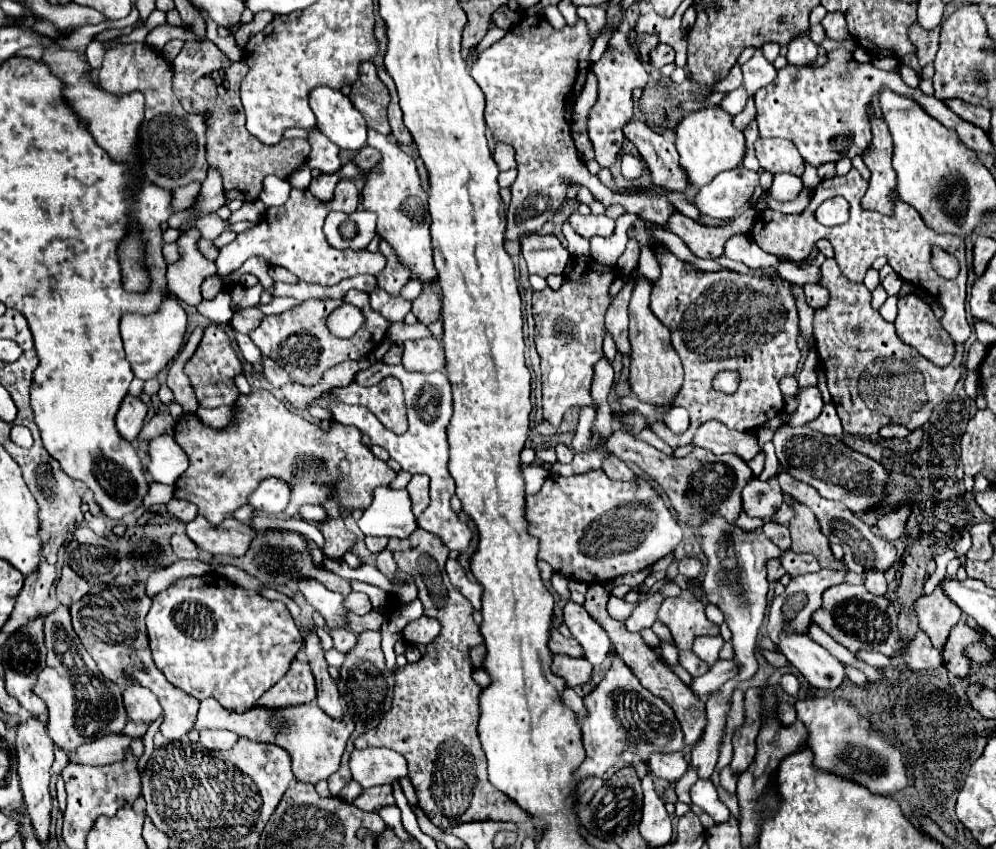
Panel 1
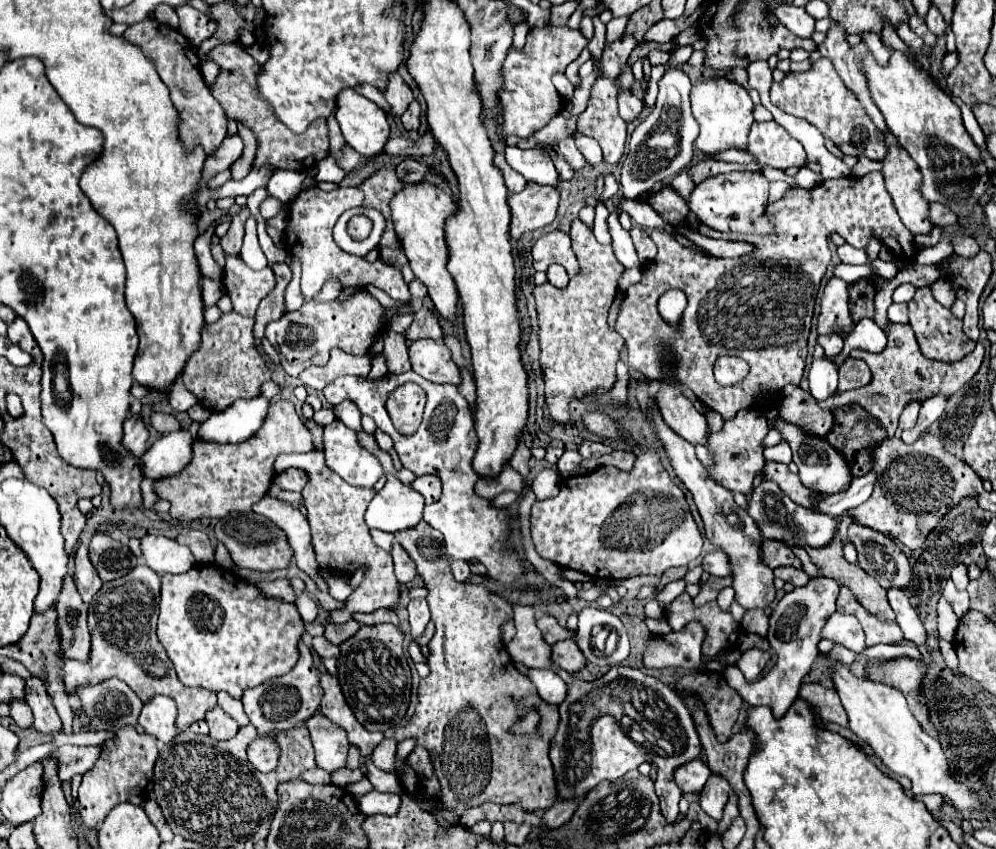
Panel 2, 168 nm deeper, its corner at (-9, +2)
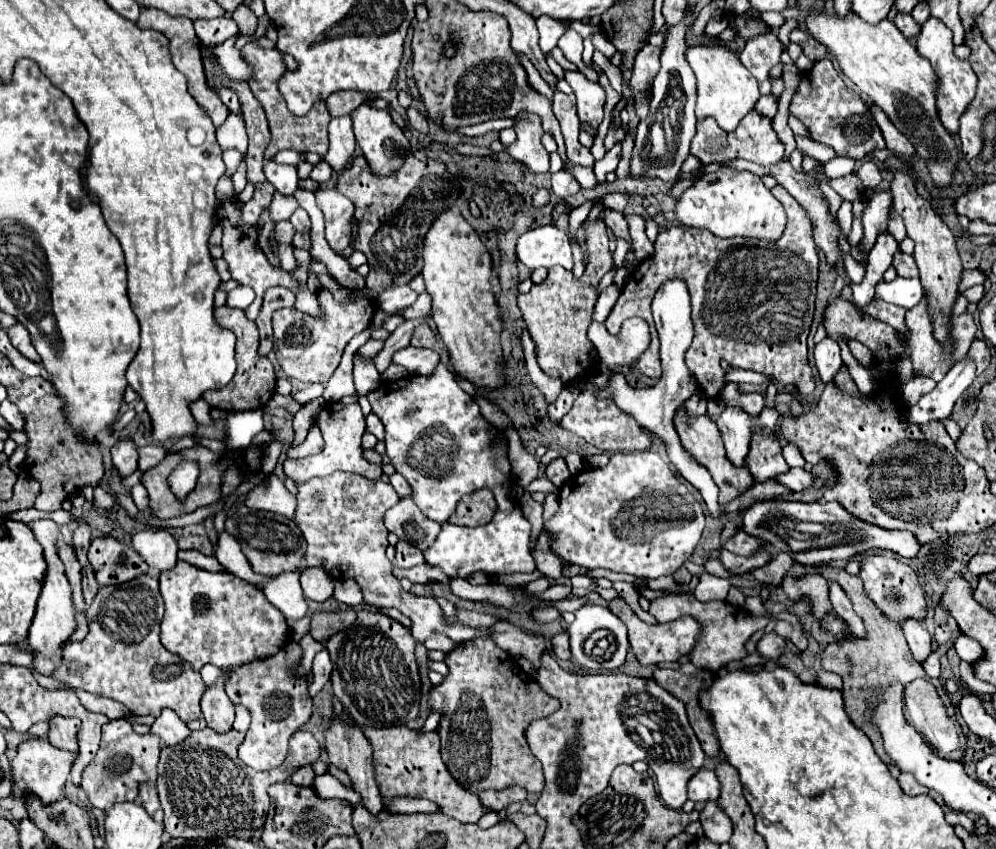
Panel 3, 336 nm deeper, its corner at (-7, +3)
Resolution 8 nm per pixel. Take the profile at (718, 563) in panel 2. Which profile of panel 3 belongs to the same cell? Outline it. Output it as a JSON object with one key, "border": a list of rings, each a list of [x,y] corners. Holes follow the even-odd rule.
{"border":[[[722,548],[720,550],[720,562],[726,566],[728,572],[732,574],[746,574],[762,564],[766,564],[770,560],[770,550],[766,548],[766,552],[758,552],[758,556],[750,556],[750,558],[744,558],[744,556],[738,556],[738,554],[732,554],[730,550]]]}

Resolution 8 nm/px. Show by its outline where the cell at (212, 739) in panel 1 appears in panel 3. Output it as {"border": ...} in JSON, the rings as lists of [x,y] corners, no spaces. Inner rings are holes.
{"border":[[[222,680],[208,688],[202,696],[202,716],[214,732],[228,732],[234,724],[234,704],[224,692]]]}

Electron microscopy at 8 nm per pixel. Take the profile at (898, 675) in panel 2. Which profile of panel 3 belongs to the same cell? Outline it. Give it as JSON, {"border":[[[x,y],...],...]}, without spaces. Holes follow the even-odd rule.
{"border":[[[818,564],[816,568],[818,568],[816,572],[822,574],[828,582],[834,580],[844,588],[844,592],[848,594],[848,598],[850,598],[850,602],[854,606],[854,612],[864,620],[864,626],[868,630],[868,638],[848,638],[848,640],[840,640],[836,644],[828,644],[828,648],[822,654],[822,666],[826,670],[832,670],[832,672],[842,676],[842,680],[844,680],[842,696],[844,696],[846,714],[850,716],[850,720],[854,720],[854,724],[858,724],[856,728],[860,728],[872,740],[876,754],[886,764],[892,764],[892,760],[886,756],[886,752],[882,748],[882,740],[880,740],[876,728],[870,726],[870,722],[868,722],[866,700],[870,698],[870,692],[874,692],[874,688],[884,688],[884,686],[888,686],[892,682],[908,684],[908,682],[912,682],[916,678],[926,678],[926,672],[924,672],[922,664],[914,660],[914,656],[912,656],[912,652],[910,652],[910,648],[906,644],[906,638],[902,636],[900,624],[890,620],[888,616],[884,616],[876,608],[876,604],[868,598],[860,576],[848,574],[846,570],[834,568],[832,564]]]}

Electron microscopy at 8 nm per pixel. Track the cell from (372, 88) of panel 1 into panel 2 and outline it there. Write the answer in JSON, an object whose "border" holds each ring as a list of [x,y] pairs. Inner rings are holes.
{"border":[[[392,73],[388,87],[384,89],[384,97],[392,107],[392,115],[396,117],[400,117],[408,109],[408,105],[414,101],[412,89],[404,83],[404,79],[398,73]]]}

